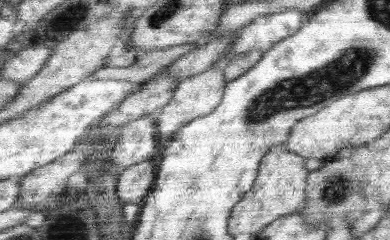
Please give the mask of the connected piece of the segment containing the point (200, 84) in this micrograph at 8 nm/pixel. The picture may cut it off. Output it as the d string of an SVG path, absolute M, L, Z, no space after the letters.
M211 67L201 74L191 75L187 79L178 82L177 88L174 90L174 96L171 97L169 103L161 108L161 116L157 118L157 140L160 151L168 146L169 141L173 139L175 133L179 132L182 126L188 122L194 121L196 118L203 117L220 104L223 94L226 90L225 75L223 69L219 67Z

